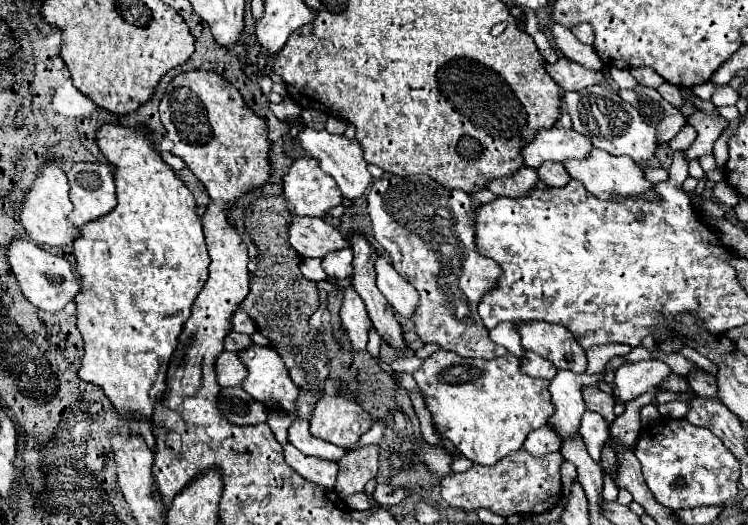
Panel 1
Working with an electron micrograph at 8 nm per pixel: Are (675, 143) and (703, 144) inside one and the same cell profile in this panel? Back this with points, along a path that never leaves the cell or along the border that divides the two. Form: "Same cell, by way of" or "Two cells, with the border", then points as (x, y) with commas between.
Two cells, with the border (684, 152), (686, 148), (691, 147), (693, 141), (697, 138), (695, 128), (691, 124), (686, 124)

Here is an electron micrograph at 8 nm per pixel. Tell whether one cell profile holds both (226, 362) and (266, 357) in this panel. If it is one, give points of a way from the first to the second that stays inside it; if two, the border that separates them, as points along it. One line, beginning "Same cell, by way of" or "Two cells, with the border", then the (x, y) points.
Two cells, with the border (237, 354), (238, 358), (241, 360), (242, 366), (244, 366), (244, 368), (246, 369), (246, 377), (242, 380), (241, 386)

